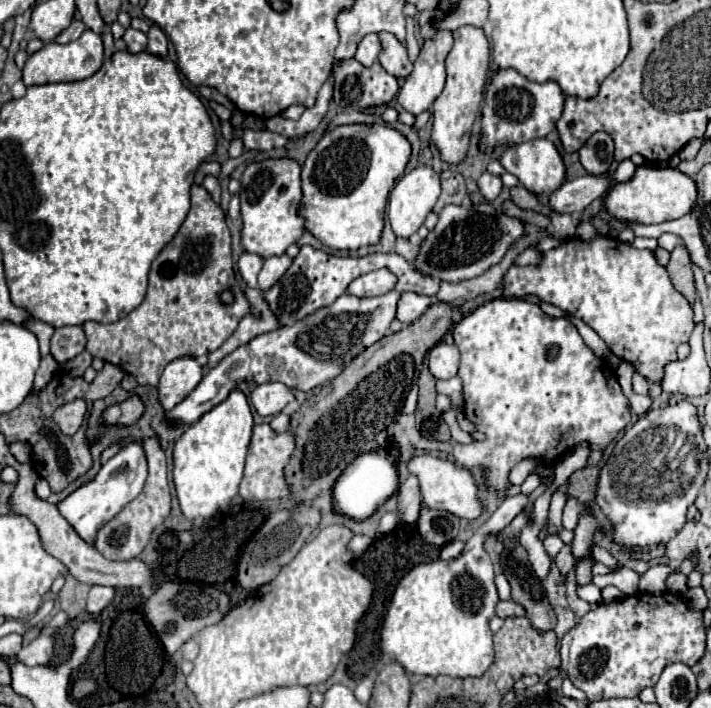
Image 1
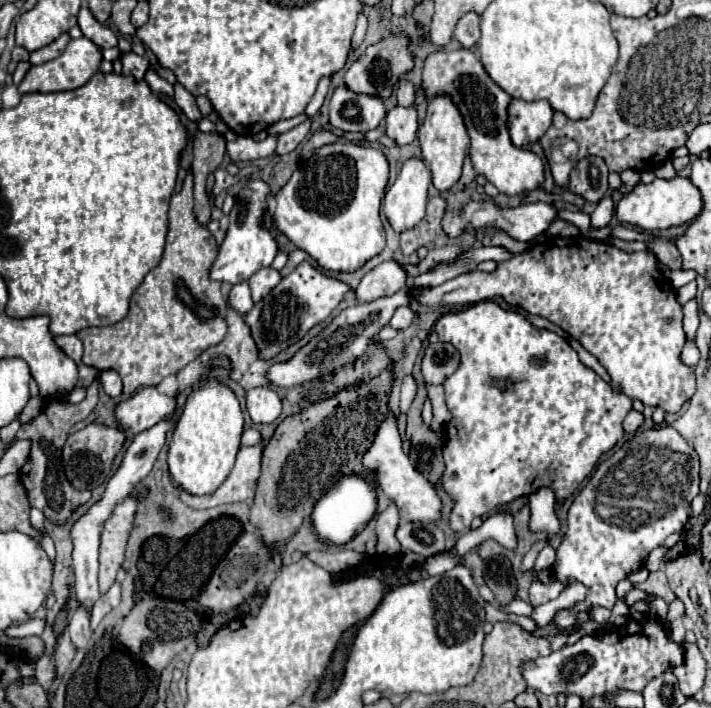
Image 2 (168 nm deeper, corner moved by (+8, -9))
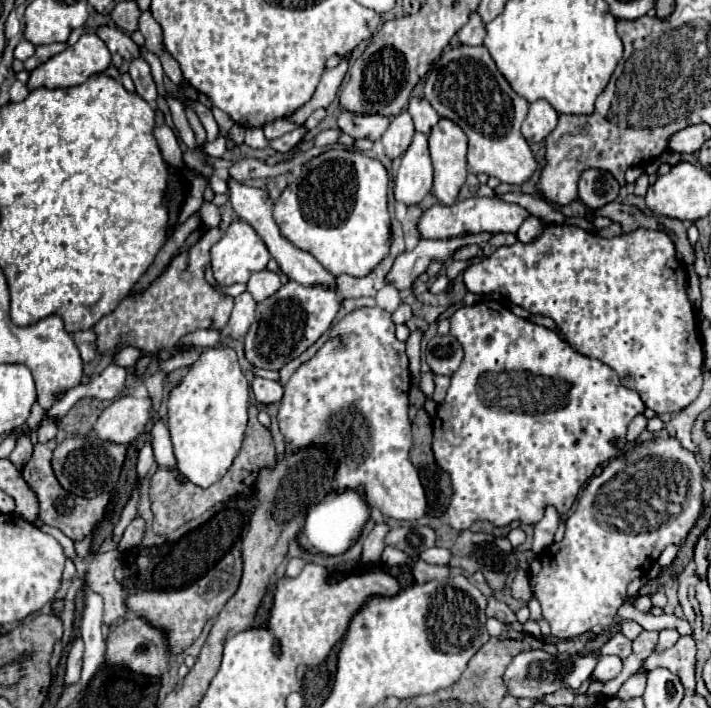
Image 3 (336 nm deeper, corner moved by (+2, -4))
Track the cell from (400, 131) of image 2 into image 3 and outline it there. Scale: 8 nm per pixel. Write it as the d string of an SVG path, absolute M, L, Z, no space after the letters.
M407 111L393 117L389 129L385 131L385 135L381 139L381 143L385 147L385 155L389 159L397 159L399 155L403 155L403 151L407 151L407 147L411 143L413 133L415 133L413 119L411 119L411 115Z

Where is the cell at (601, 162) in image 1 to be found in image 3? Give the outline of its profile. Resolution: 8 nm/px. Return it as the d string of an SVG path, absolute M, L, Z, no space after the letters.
M587 169L579 181L579 201L595 211L605 207L607 203L615 201L619 195L619 183L607 171Z

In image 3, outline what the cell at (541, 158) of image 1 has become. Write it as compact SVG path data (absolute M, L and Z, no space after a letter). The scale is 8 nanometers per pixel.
M459 45L455 49L445 49L427 73L425 99L439 117L451 119L465 131L469 139L467 165L471 173L495 175L503 183L521 185L537 169L529 143L519 131L527 117L529 103L511 89L485 47Z

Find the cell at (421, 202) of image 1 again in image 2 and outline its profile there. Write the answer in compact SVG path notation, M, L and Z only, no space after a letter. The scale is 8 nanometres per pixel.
M423 160L409 162L401 168L395 184L383 198L383 214L397 234L417 226L423 220L429 184L431 172Z

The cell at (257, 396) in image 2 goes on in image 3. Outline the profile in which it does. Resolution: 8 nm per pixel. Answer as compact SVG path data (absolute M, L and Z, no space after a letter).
M255 377L251 387L253 387L255 399L259 403L279 403L281 397L283 397L283 385L275 383L275 381L267 381L267 379Z

